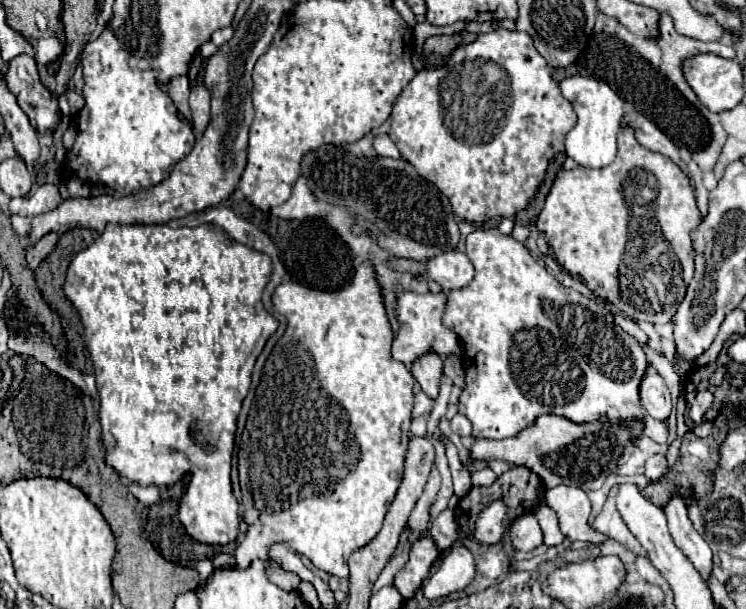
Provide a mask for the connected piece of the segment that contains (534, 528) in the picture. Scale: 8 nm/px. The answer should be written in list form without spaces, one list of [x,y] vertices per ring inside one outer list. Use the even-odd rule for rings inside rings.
[[[533,512],[521,516],[513,522],[511,538],[513,538],[515,550],[521,550],[521,552],[531,552],[533,548],[541,546],[543,534],[541,534],[541,528],[539,528],[537,518],[535,518]]]

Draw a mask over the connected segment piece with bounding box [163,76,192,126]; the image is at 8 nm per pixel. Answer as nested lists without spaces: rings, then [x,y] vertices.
[[[177,76],[177,78],[169,80],[167,84],[163,84],[165,92],[171,96],[173,104],[177,106],[177,110],[188,120],[187,122],[190,126],[192,126],[192,117],[189,107],[191,87],[191,81],[187,76]]]

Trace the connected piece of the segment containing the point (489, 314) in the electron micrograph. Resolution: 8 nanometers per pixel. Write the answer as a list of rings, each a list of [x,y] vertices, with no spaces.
[[[483,228],[483,230],[471,232],[467,236],[467,256],[471,258],[471,262],[475,266],[475,278],[469,286],[465,286],[461,290],[449,290],[447,292],[447,310],[445,310],[443,322],[463,342],[465,390],[459,398],[459,414],[469,418],[469,422],[473,424],[473,436],[475,438],[495,438],[495,440],[497,438],[509,438],[509,436],[515,436],[517,432],[521,432],[523,428],[527,428],[541,414],[559,414],[559,416],[565,416],[573,422],[579,422],[579,424],[595,422],[595,420],[609,420],[611,424],[629,422],[629,424],[633,424],[633,436],[637,438],[643,432],[643,420],[645,420],[645,408],[639,400],[639,382],[645,374],[647,358],[645,358],[645,352],[639,346],[639,342],[633,336],[629,336],[627,332],[623,332],[621,326],[615,324],[611,308],[605,302],[587,298],[581,292],[565,288],[563,284],[559,284],[551,274],[547,274],[547,270],[543,266],[537,264],[537,260],[529,254],[529,250],[521,242],[517,242],[511,236],[501,234],[497,228]]]

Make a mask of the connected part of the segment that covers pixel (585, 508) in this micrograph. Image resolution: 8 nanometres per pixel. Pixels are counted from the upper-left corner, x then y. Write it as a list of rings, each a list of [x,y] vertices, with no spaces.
[[[555,486],[555,488],[549,488],[545,494],[547,494],[547,506],[555,510],[561,532],[567,538],[589,542],[595,546],[609,540],[607,534],[597,532],[587,524],[591,514],[591,502],[581,488]]]

